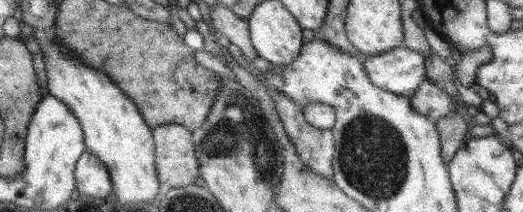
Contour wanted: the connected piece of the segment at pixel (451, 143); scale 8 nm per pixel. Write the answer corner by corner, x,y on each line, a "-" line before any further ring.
454,113
449,117
441,118
436,125
441,136
443,148
441,153
445,163
449,165
460,147
464,146
471,121
465,113

